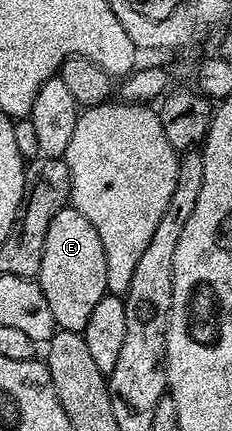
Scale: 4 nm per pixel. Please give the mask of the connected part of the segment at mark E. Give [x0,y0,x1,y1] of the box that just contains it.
[37,208,108,333]

